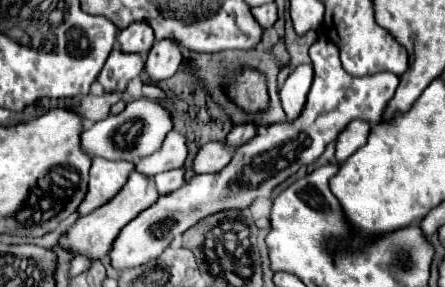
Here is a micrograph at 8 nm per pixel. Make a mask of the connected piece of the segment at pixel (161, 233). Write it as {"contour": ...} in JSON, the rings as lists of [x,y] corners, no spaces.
{"contour":[[[322,34],[310,46],[310,58],[314,68],[314,80],[308,94],[308,102],[296,120],[282,124],[272,124],[266,132],[256,134],[250,142],[234,150],[232,160],[220,172],[200,174],[186,182],[172,194],[160,196],[150,208],[142,210],[132,222],[128,222],[116,236],[110,250],[110,264],[116,270],[130,270],[150,260],[156,260],[176,234],[186,232],[198,220],[222,212],[222,210],[244,210],[258,198],[268,198],[270,192],[284,182],[288,176],[296,174],[300,166],[312,164],[338,134],[348,126],[348,122],[362,118],[370,124],[378,124],[388,100],[394,96],[398,86],[398,76],[384,72],[376,76],[352,78],[344,74],[338,48]]]}

